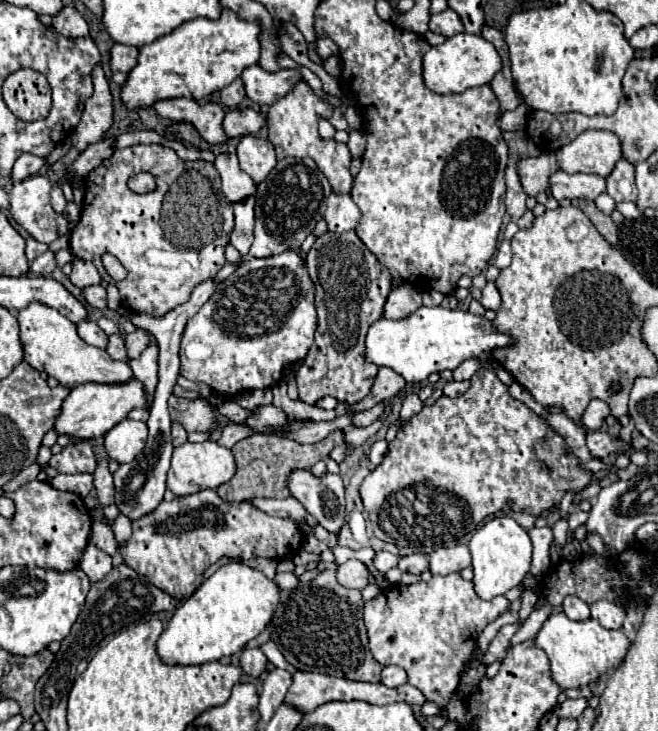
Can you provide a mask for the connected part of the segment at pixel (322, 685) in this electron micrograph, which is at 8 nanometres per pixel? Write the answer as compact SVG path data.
M295 672L293 674L293 684L289 692L285 694L285 704L293 706L295 710L307 714L313 712L317 706L333 702L333 700L363 700L369 704L391 704L391 702L407 702L407 704L417 704L421 706L425 702L425 696L421 694L419 688L413 688L411 684L403 684L399 688L389 688L381 682L371 684L371 682L357 682L357 680L345 680L345 678L335 678L335 676L325 676L325 674L313 674L313 672Z

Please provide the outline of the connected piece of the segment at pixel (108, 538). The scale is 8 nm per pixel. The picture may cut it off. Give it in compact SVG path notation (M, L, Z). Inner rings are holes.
M99 506L97 510L91 510L93 526L91 526L91 538L89 538L89 542L95 544L97 548L101 548L105 554L115 556L115 552L117 552L117 542L115 542L113 530L111 530L111 526L107 526L107 524L103 524L103 522L99 520L99 518L101 518L99 510L101 510L101 506Z

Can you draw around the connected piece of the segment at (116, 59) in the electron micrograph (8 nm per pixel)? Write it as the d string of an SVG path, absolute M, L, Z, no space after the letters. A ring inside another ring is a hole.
M115 44L115 46L111 48L111 60L109 60L111 70L129 72L129 70L137 64L137 54L139 54L139 50L133 48L133 46Z

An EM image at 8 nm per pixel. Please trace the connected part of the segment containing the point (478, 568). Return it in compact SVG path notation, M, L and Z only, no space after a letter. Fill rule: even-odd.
M499 516L487 520L469 540L469 550L473 556L473 586L481 600L493 600L517 586L531 568L531 540L529 534L509 516Z

